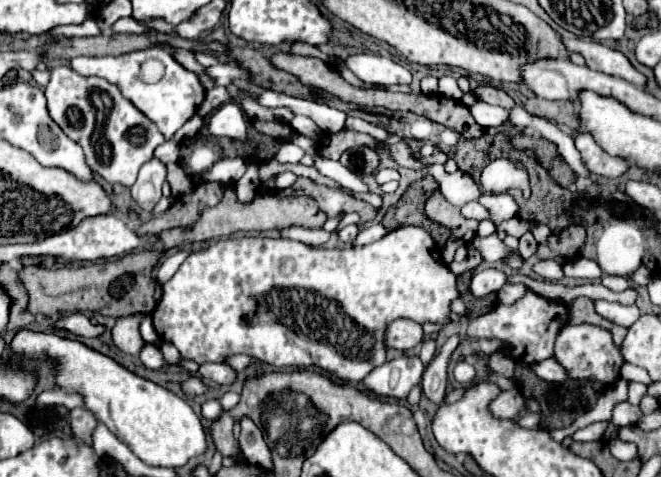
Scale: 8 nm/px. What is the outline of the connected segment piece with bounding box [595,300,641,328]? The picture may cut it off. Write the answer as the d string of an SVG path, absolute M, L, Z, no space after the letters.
M597 300L595 302L597 306L597 312L607 318L609 322L615 322L619 326L631 326L641 314L639 314L639 308L633 304L633 306L623 306L623 304L615 304L615 302L605 302L605 300Z

